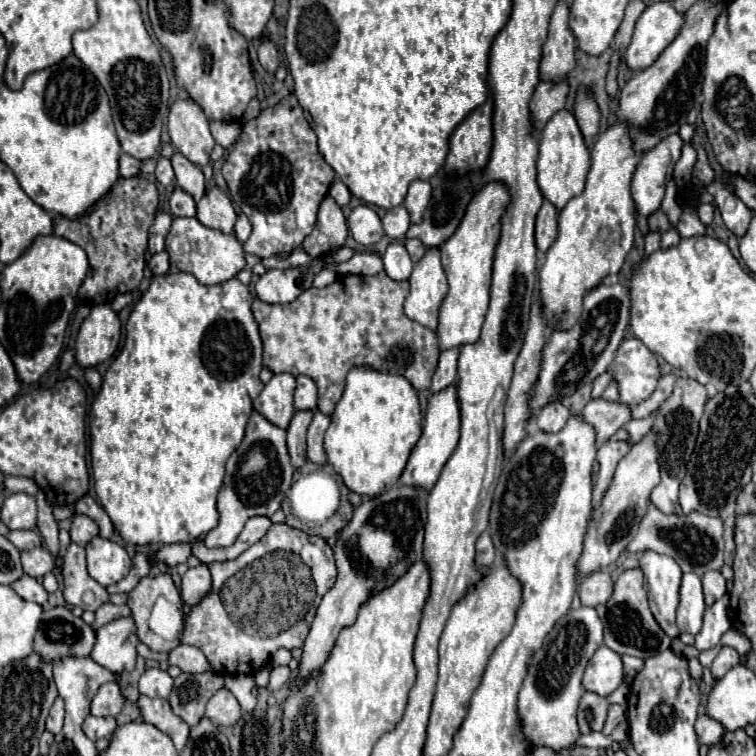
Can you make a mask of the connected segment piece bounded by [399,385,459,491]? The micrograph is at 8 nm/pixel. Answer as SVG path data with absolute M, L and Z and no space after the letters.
M451 385L451 389L431 395L427 413L425 413L423 433L411 451L411 457L405 465L405 471L399 477L399 483L407 485L407 487L431 491L435 481L439 479L443 465L447 463L447 457L451 457L457 441L459 441L459 403L455 401L455 385Z

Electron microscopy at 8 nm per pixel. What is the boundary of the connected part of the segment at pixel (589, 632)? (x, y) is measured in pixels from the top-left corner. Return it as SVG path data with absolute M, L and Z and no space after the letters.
M593 607L569 609L545 637L543 647L535 653L533 665L519 691L519 719L533 747L551 747L555 751L571 747L577 741L577 705L585 693L581 685L583 671L595 649L603 643L603 625Z

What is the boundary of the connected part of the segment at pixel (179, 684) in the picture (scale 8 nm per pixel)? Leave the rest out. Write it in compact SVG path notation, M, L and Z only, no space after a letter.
M215 671L191 675L181 673L175 679L169 703L175 715L179 715L187 725L197 725L205 713L207 701L223 687L223 675Z

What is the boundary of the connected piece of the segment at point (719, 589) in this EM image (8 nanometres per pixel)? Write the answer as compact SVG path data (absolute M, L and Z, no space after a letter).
M707 571L703 575L703 595L707 607L711 607L719 597L723 597L725 591L727 591L727 583L721 571Z

